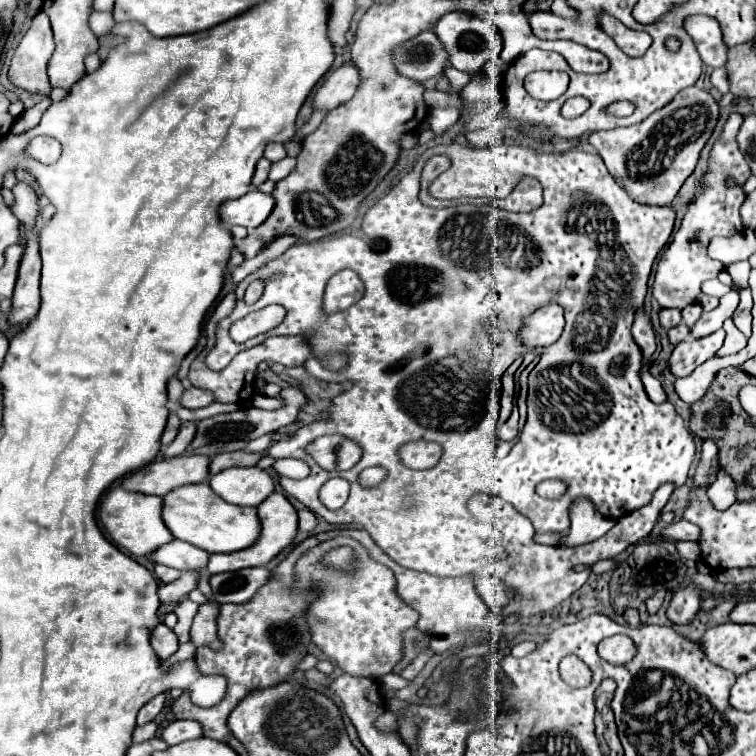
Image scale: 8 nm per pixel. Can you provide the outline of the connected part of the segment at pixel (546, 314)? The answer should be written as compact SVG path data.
M544 304L524 320L520 336L526 346L554 344L564 328L564 312L558 304Z

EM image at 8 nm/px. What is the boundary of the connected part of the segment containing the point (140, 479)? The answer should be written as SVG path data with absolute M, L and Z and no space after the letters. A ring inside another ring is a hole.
M182 454L168 460L156 460L124 478L122 486L130 492L166 496L178 486L200 484L210 476L210 458L202 454Z

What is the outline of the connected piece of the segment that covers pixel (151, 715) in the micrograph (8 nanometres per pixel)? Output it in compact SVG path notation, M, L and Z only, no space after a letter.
M162 692L162 694L154 696L148 704L144 704L142 710L138 712L138 726L144 726L146 722L152 722L160 714L160 710L164 708L164 700L166 700L166 696Z

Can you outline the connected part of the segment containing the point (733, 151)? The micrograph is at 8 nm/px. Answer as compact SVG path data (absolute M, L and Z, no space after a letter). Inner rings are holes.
M732 112L724 124L722 134L714 142L708 158L708 170L702 176L702 190L696 192L694 200L688 204L688 210L682 218L682 224L678 232L674 234L672 242L664 250L664 254L658 260L658 270L654 278L654 298L662 308L684 308L688 304L694 304L702 282L716 278L722 270L724 264L718 260L708 258L706 246L714 236L734 236L744 230L742 218L740 218L740 206L746 200L746 194L742 190L742 184L750 176L750 166L744 162L744 156L740 154L736 146L736 130L740 128L742 116L738 112ZM732 176L738 186L726 188L724 180Z

